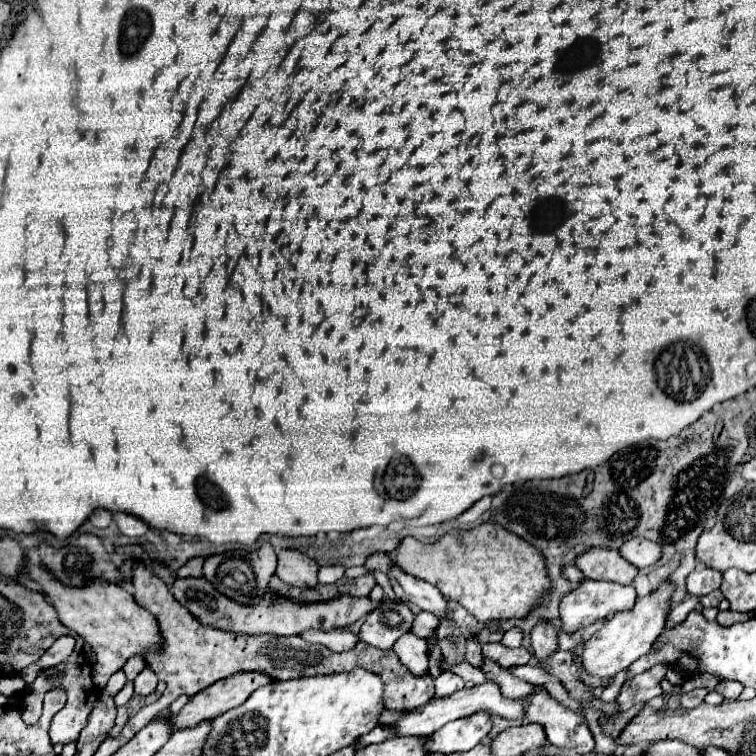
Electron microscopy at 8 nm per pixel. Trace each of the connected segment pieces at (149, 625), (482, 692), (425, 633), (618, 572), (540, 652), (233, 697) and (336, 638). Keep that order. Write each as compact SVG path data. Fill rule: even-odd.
M25 556L25 572L41 586L45 598L55 606L59 620L69 630L75 630L93 648L95 664L91 678L97 688L105 688L109 676L121 670L129 656L145 656L147 650L159 644L161 638L153 614L141 608L123 586L105 580L93 580L87 586L65 586L61 580L55 578L51 570L35 566L29 556Z
M483 682L479 686L473 686L473 688L463 688L451 696L433 696L425 706L419 706L415 708L413 712L407 712L395 726L397 734L399 736L429 736L433 734L435 730L439 730L441 726L445 726L447 722L451 720L459 720L459 718L467 718L471 714L477 714L477 712L487 712L491 716L503 716L503 718L509 718L509 720L523 720L525 718L525 712L527 712L527 706L529 706L529 700L527 698L517 698L517 700L509 700L501 694L501 688L495 686L495 682Z
M419 612L419 614L415 614L411 632L417 636L423 636L423 638L429 638L429 634L433 634L437 626L439 626L437 616L433 616L431 612Z
M589 548L587 552L575 558L575 566L583 572L585 578L609 580L621 584L631 584L631 580L639 572L625 558L621 558L617 550L611 548Z
M539 620L531 632L531 644L539 660L547 658L557 648L557 628L549 620Z
M263 672L233 674L195 694L177 714L171 716L171 720L175 728L197 726L203 720L213 720L219 714L243 704L259 686L265 686L269 682L271 678Z
M339 628L339 630L329 630L329 632L323 632L323 630L307 630L307 632L301 632L301 638L303 640L309 640L309 642L317 642L317 644L325 644L329 646L331 650L337 650L337 652L343 652L343 650L349 650L359 638L349 632L347 628Z

